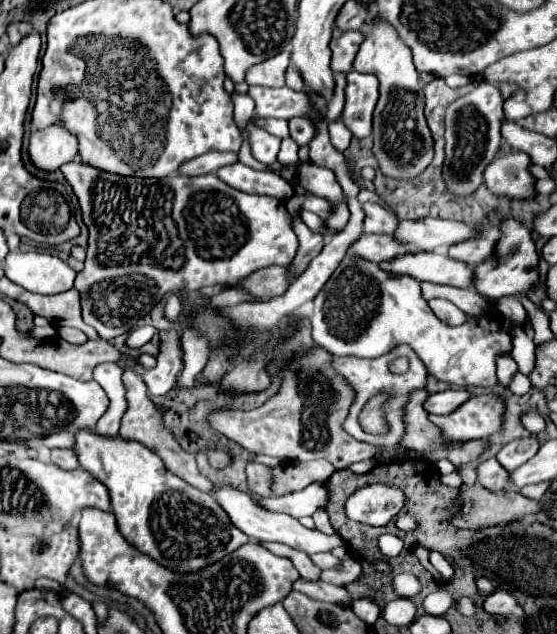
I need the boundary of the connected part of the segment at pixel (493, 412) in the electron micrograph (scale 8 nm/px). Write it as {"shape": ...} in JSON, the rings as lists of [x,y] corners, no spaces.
{"shape":[[[493,394],[475,396],[461,408],[447,416],[429,414],[429,420],[443,430],[445,440],[465,442],[477,438],[489,438],[501,428],[501,416],[505,412],[503,400]]]}

